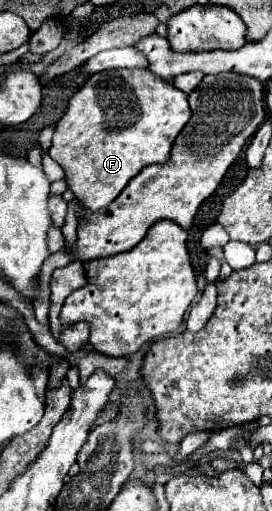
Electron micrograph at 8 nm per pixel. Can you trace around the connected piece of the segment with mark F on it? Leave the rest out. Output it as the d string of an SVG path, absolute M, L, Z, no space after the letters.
M110 69L94 73L82 89L70 99L68 111L56 123L50 157L64 169L68 189L90 211L108 207L144 167L152 163L164 163L170 157L174 139L190 119L190 107L186 95L172 83L156 77L146 69Z

